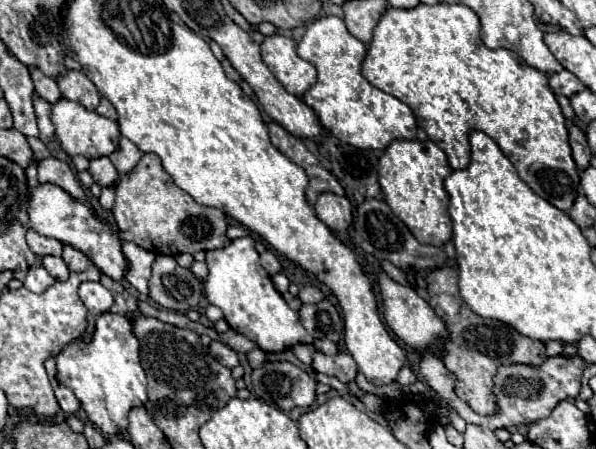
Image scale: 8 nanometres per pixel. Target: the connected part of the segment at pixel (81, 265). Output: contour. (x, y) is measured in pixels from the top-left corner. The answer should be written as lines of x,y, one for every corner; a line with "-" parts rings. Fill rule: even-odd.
65,246
63,248
63,260
65,260
67,268
73,270
73,272
83,272
91,264
89,258
83,252
79,252
77,248
73,248
73,246

